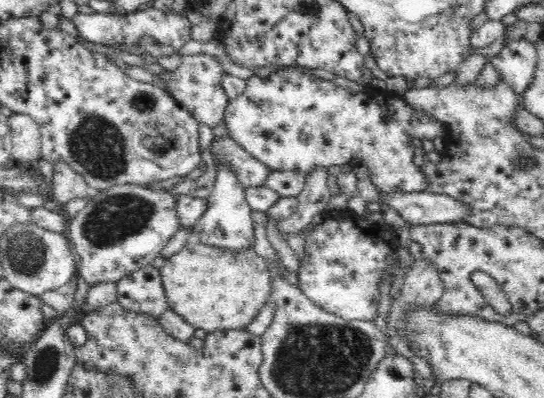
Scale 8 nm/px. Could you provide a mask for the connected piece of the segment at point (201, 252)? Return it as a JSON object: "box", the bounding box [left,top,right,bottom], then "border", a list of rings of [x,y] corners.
{"box":[159,239,270,333],"border":[[[191,239],[179,252],[168,257],[164,265],[160,266],[159,272],[167,304],[188,325],[195,329],[204,329],[207,333],[225,329],[245,329],[270,295],[269,273],[265,261],[266,259],[256,254],[254,248],[232,252],[230,249],[204,245],[198,241],[192,242]]]}

